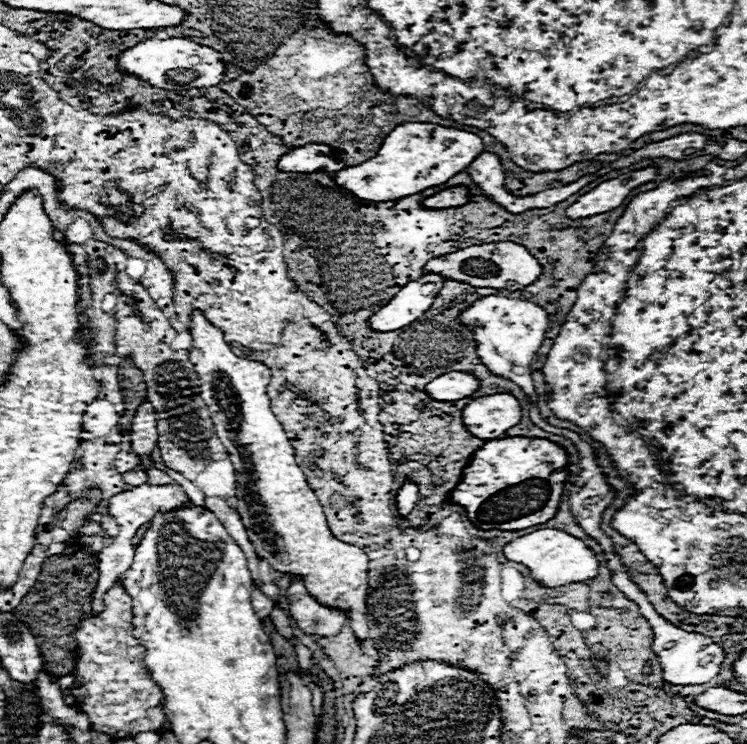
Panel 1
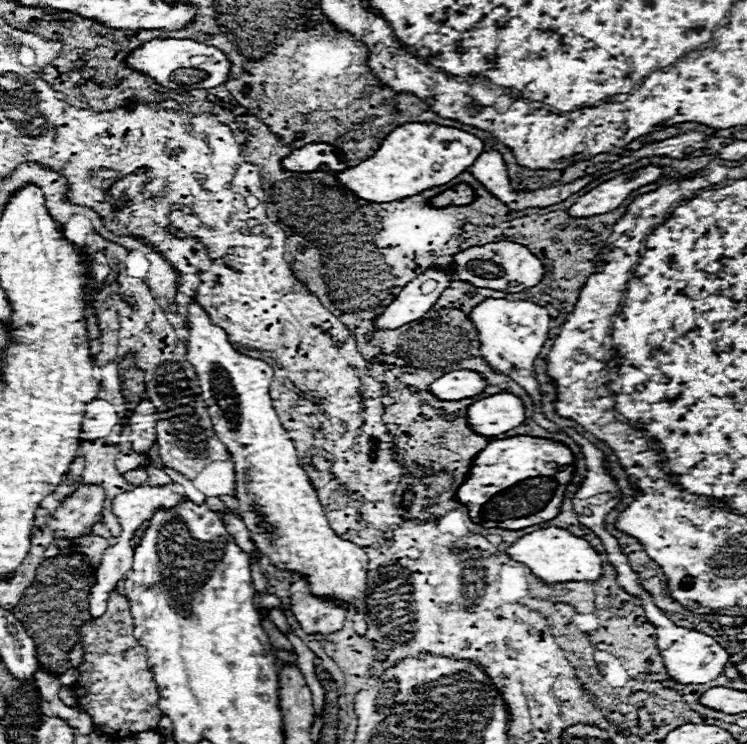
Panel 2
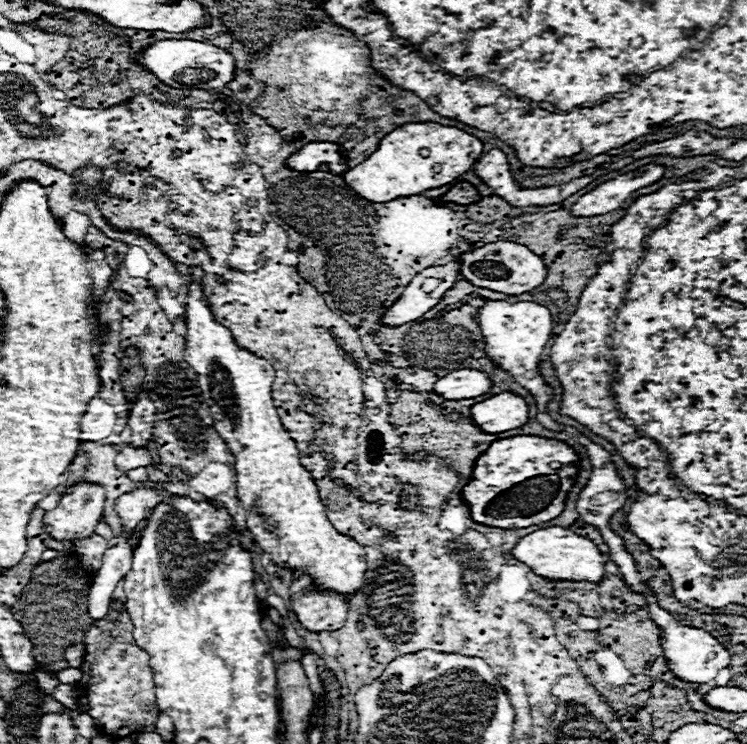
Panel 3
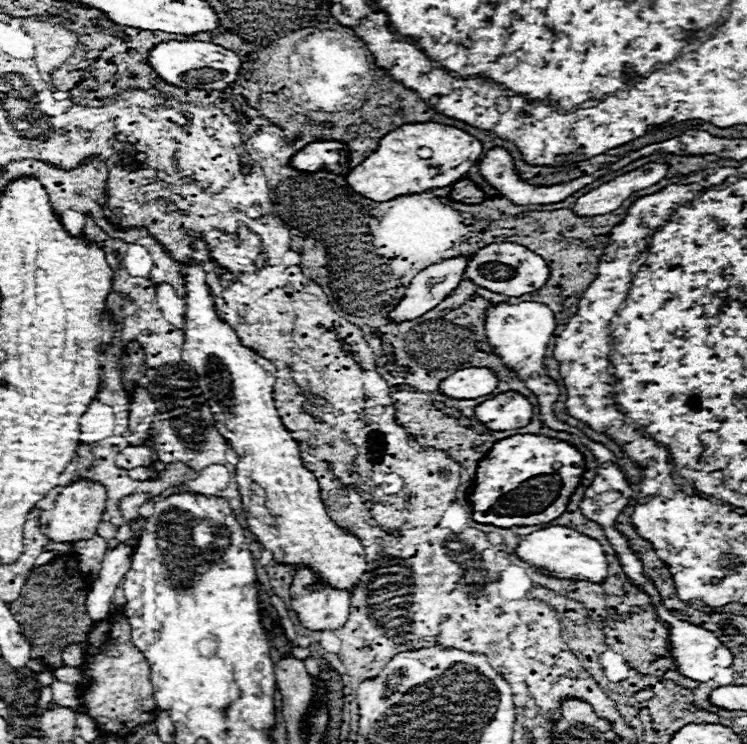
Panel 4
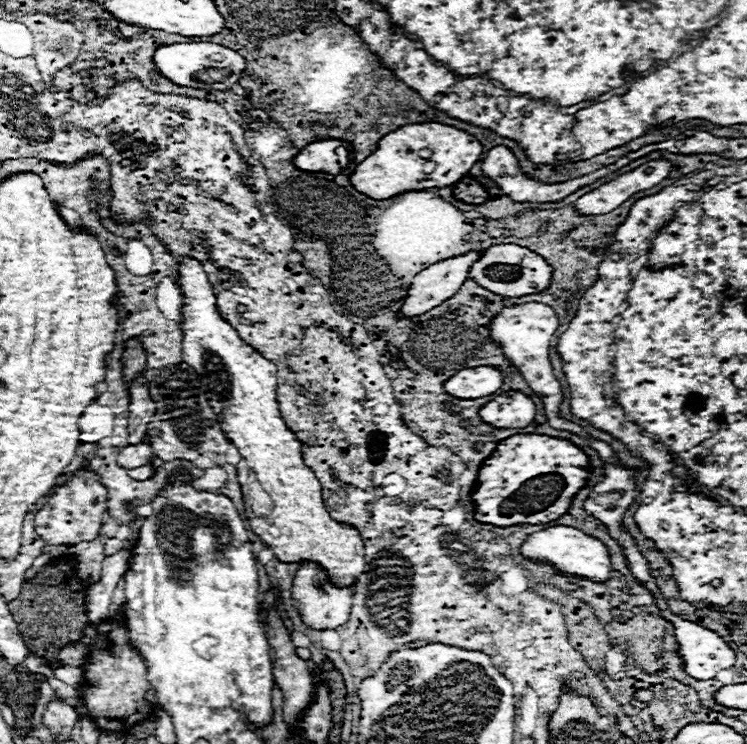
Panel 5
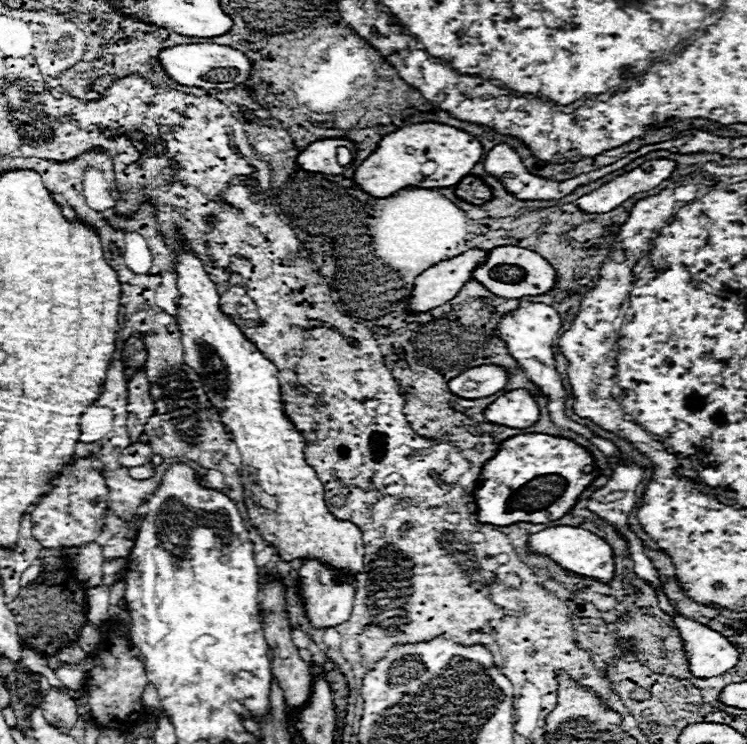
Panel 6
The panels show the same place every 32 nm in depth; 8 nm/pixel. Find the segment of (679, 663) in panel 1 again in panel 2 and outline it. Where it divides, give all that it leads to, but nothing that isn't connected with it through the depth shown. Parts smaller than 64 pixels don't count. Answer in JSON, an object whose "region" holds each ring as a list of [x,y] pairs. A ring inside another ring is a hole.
{"region":[[[666,616],[654,618],[652,622],[656,622],[656,620],[660,622],[660,624],[656,624],[656,630],[658,630],[656,634],[658,634],[658,640],[662,640],[662,644],[664,644],[662,648],[658,648],[658,652],[662,656],[662,664],[666,666],[668,676],[674,682],[678,682],[678,684],[706,684],[722,672],[722,668],[728,660],[728,652],[712,636],[706,636],[702,632],[686,632],[686,630],[682,630],[680,634],[672,634],[672,632],[668,632],[672,622]]]}

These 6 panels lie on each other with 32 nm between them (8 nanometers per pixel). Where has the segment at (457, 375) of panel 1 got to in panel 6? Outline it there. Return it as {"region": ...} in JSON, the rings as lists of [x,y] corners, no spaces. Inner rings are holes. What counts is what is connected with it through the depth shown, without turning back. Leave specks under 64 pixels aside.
{"region":[[[484,364],[460,372],[448,382],[448,390],[460,398],[492,396],[506,386],[506,372],[500,366]]]}

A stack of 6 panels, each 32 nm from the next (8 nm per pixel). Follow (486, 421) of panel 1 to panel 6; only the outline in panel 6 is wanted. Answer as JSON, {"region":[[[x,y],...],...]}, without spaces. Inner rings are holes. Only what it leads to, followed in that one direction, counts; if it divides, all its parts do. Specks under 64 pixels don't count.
{"region":[[[526,390],[506,392],[484,410],[488,422],[508,428],[528,428],[536,424],[538,414],[538,404]]]}

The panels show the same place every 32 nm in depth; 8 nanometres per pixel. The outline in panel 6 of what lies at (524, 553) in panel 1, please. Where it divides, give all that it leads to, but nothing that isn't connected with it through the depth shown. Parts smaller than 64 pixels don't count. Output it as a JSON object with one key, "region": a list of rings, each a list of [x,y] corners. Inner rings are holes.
{"region":[[[554,526],[554,528],[546,528],[542,532],[536,532],[528,538],[526,550],[530,554],[544,554],[550,556],[560,568],[570,570],[578,576],[588,576],[600,582],[610,582],[614,578],[614,560],[612,560],[612,550],[610,546],[598,538],[596,534],[582,530],[582,528],[574,528],[574,526]]]}

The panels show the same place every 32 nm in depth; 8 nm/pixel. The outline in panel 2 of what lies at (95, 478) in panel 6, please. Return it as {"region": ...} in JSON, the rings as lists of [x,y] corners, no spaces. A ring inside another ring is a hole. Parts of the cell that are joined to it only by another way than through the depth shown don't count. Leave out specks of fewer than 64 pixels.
{"region":[[[82,486],[80,490],[74,492],[74,496],[68,496],[64,504],[52,514],[48,520],[48,528],[64,532],[64,538],[80,538],[86,536],[86,528],[90,528],[96,522],[96,516],[100,516],[104,502],[104,490],[100,486]]]}

